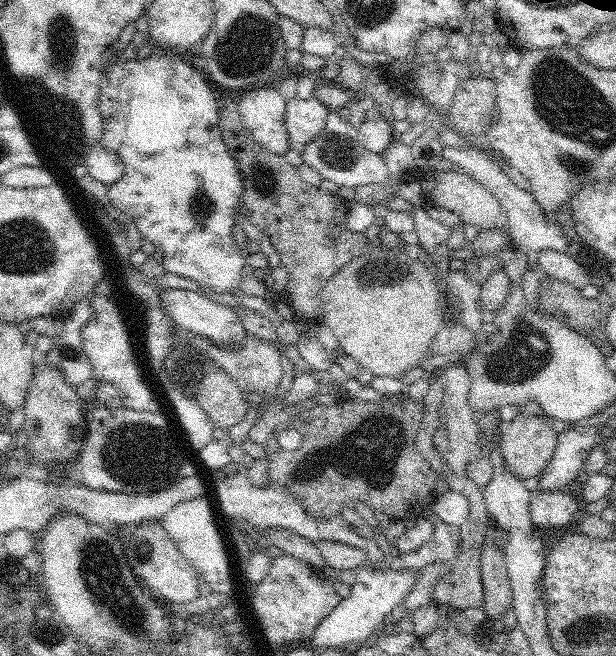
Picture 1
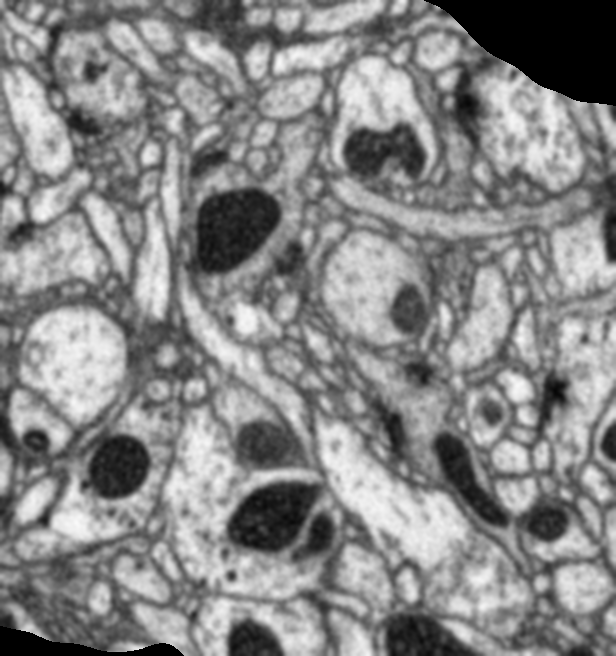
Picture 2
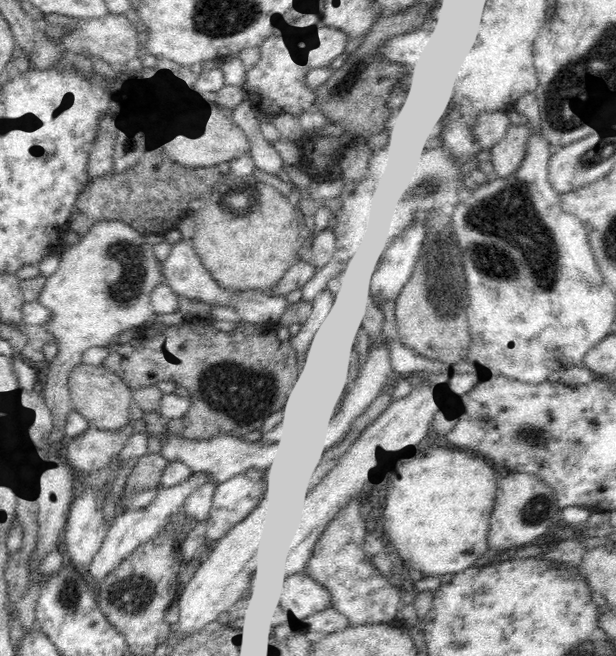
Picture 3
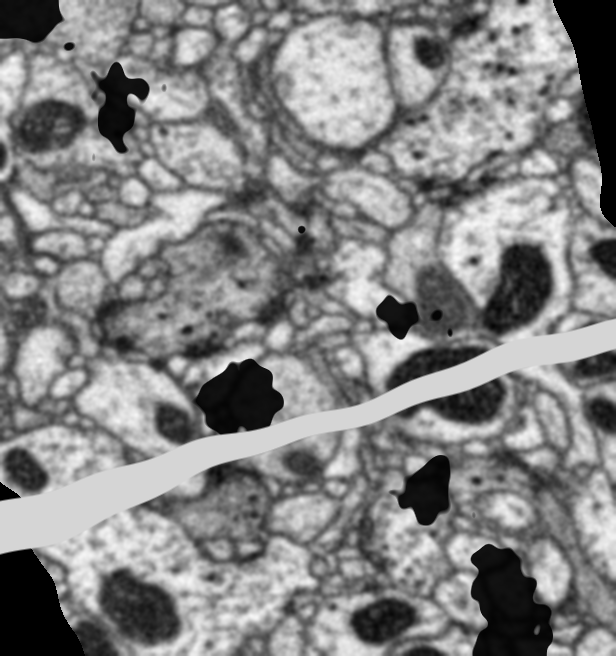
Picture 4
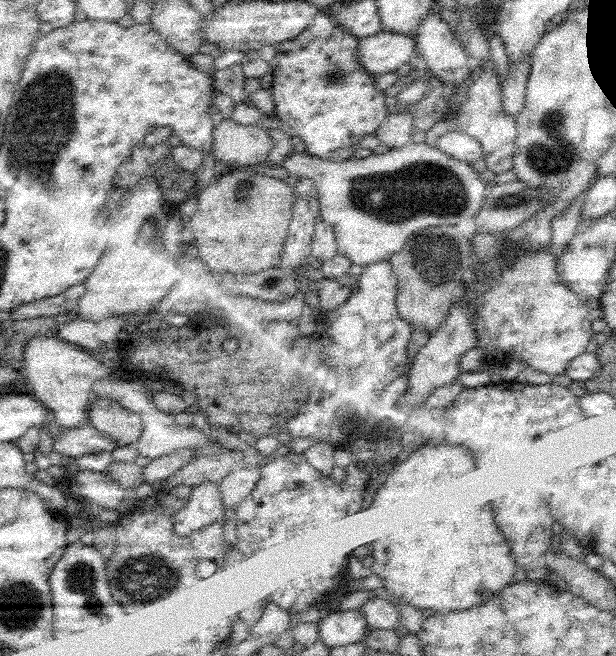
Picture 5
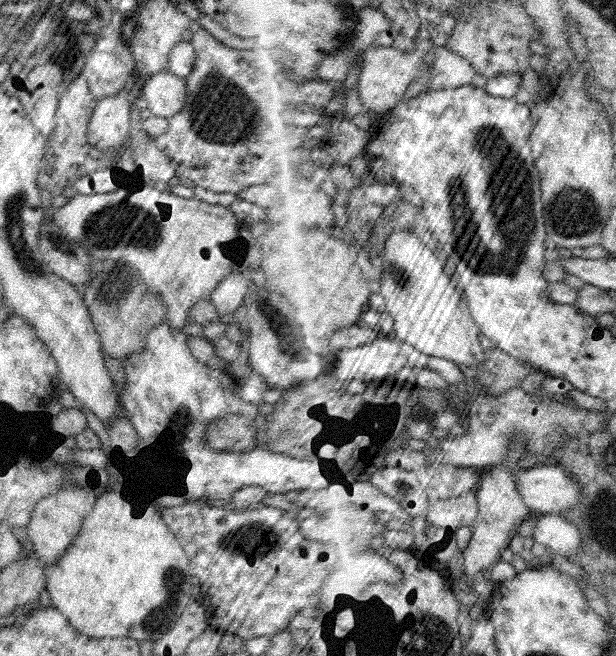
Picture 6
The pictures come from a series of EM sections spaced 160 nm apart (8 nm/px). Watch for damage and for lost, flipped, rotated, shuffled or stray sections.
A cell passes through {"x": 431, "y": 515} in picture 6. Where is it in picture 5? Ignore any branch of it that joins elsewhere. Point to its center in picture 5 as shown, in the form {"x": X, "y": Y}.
{"x": 69, "y": 444}

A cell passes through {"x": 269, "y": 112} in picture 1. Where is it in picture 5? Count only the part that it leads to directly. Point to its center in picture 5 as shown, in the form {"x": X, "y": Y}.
{"x": 402, "y": 0}

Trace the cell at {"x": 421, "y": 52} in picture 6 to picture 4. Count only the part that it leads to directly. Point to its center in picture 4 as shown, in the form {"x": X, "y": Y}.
{"x": 285, "y": 642}

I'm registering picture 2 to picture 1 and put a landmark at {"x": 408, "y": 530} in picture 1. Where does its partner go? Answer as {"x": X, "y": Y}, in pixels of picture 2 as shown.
{"x": 177, "y": 162}

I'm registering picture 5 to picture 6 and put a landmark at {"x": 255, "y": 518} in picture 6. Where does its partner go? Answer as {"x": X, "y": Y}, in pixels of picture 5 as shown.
{"x": 302, "y": 467}

